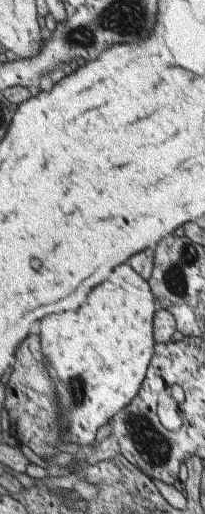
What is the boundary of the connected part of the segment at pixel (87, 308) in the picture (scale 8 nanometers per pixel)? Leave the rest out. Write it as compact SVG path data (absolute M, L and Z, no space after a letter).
M121 265L119 267L119 273L115 273L115 277L111 277L111 281L107 281L107 285L101 285L99 289L95 289L95 293L91 295L91 305L83 305L83 311L67 311L67 313L57 313L57 315L49 315L47 321L43 321L43 347L45 347L45 355L49 357L49 369L51 369L51 375L53 379L57 381L59 385L59 399L61 399L61 405L58 405L58 409L63 412L60 422L62 425L62 435L60 435L67 443L77 443L81 446L93 445L99 437L99 429L109 425L116 415L123 412L124 409L134 403L136 397L143 392L144 383L148 379L148 373L152 367L152 361L155 360L157 348L156 338L156 317L159 310L159 303L157 296L155 295L153 286L150 280L143 275L139 275L131 265Z

